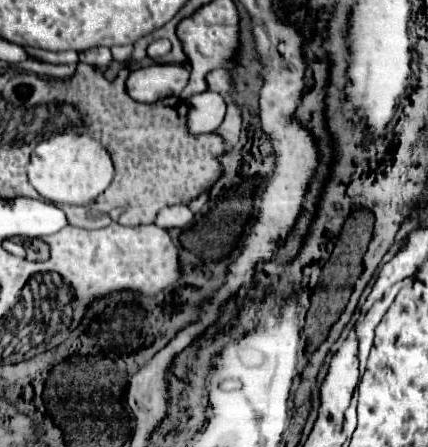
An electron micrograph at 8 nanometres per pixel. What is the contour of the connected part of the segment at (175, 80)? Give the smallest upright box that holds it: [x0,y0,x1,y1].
[126,64,190,102]

